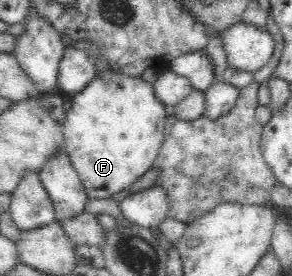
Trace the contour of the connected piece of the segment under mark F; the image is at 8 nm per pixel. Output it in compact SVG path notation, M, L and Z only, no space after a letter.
M96 68L93 79L72 98L61 125L66 153L90 198L110 198L151 167L164 140L167 116L151 82L139 75Z

